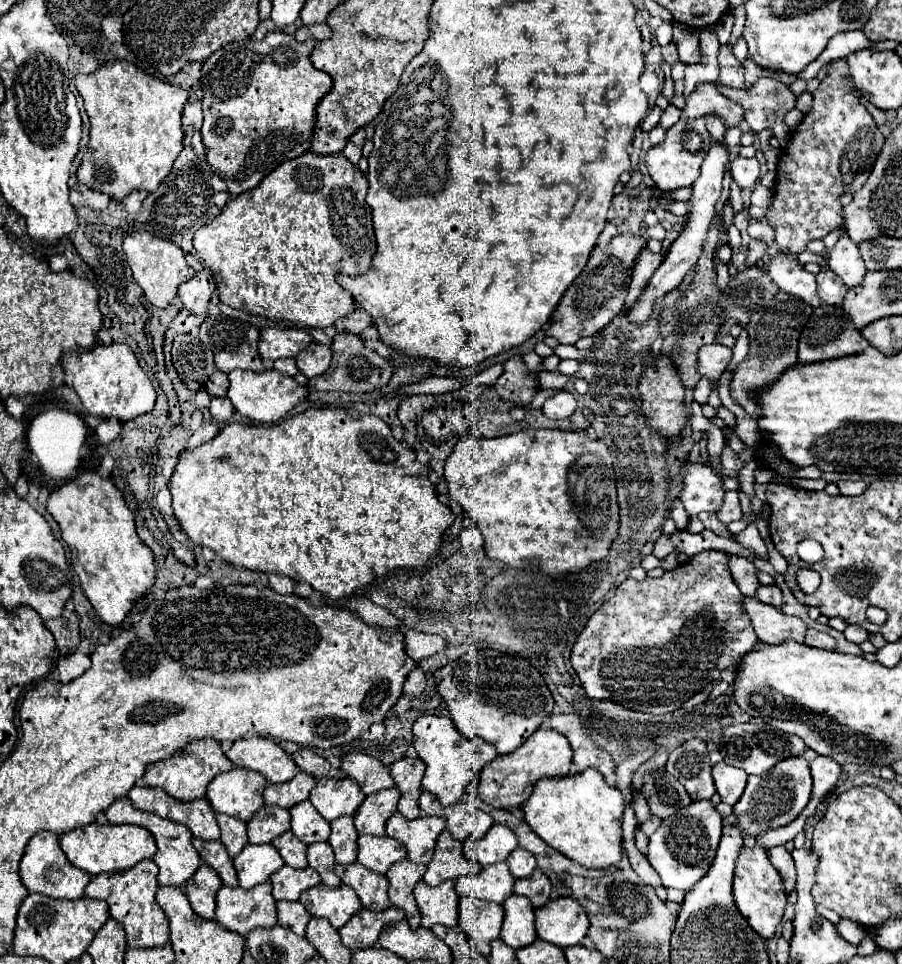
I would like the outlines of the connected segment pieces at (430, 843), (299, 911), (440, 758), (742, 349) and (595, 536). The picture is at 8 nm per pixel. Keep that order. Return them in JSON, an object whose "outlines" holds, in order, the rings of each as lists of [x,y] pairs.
{"outlines":[[[[394,813],[386,821],[386,835],[398,839],[408,849],[408,859],[414,863],[428,865],[438,835],[444,831],[446,821],[444,817],[418,817],[418,819],[404,819],[400,813]]],[[[280,901],[276,903],[278,909],[278,923],[296,935],[304,935],[306,925],[310,921],[310,913],[300,901]]],[[[420,715],[414,721],[414,747],[418,757],[424,761],[426,771],[422,787],[438,797],[442,805],[452,805],[462,799],[466,785],[480,775],[486,763],[490,763],[498,753],[482,737],[464,737],[452,723],[450,717],[442,715]]],[[[742,329],[742,333],[736,337],[736,345],[734,345],[734,357],[732,357],[732,361],[730,361],[730,365],[728,365],[728,369],[730,371],[734,371],[734,367],[738,367],[738,363],[746,357],[746,353],[748,353],[748,333]]],[[[524,429],[518,433],[494,437],[494,439],[462,439],[456,443],[452,455],[446,459],[444,467],[444,479],[448,483],[448,495],[460,503],[466,511],[466,515],[474,521],[474,525],[480,529],[484,537],[484,551],[488,559],[504,561],[506,565],[514,569],[528,569],[532,559],[538,559],[540,571],[546,575],[564,575],[564,573],[576,573],[580,569],[586,569],[594,561],[602,561],[608,555],[608,547],[616,535],[618,529],[618,501],[616,501],[616,477],[612,469],[612,457],[600,439],[590,439],[580,431],[562,431],[562,429]]]]}

